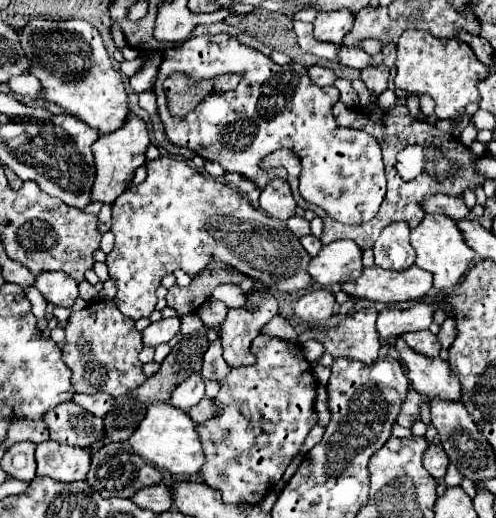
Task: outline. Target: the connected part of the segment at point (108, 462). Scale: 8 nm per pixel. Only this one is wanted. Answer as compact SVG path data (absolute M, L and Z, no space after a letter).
M116 442L116 444L108 444L104 448L98 448L92 454L92 464L90 464L90 470L86 476L86 482L104 498L112 498L112 496L132 498L132 494L138 488L152 486L160 480L162 480L162 474L154 466L150 466L146 460L136 456L128 442Z

